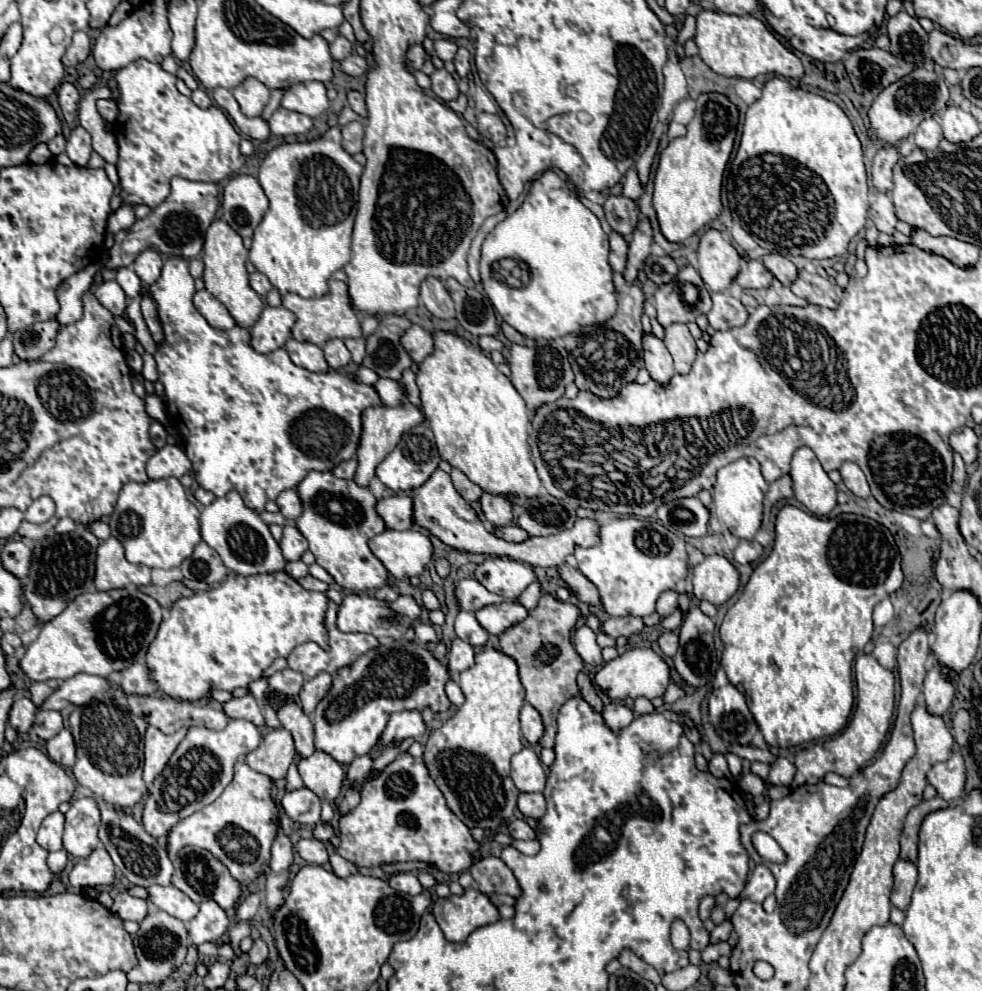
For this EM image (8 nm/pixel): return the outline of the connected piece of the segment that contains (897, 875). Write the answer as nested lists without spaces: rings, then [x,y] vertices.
[[[898,860],[894,864],[894,888],[892,888],[892,904],[900,910],[906,910],[910,906],[910,898],[912,898],[912,890],[916,886],[916,864],[914,862],[906,862],[906,860]]]

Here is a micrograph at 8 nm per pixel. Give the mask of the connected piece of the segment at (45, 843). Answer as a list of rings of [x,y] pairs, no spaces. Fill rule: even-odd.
[[[52,812],[42,820],[42,826],[38,830],[36,842],[46,850],[62,850],[62,826],[64,826],[64,814]]]

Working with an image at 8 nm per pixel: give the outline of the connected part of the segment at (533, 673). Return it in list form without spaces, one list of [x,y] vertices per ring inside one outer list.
[[[542,594],[542,598],[538,600],[538,606],[528,610],[528,616],[522,622],[510,626],[498,636],[500,650],[508,654],[510,658],[514,658],[518,664],[520,682],[526,690],[526,702],[530,702],[544,720],[544,736],[540,738],[542,748],[554,746],[558,708],[568,698],[580,694],[576,676],[584,668],[584,662],[574,650],[574,644],[570,640],[572,630],[580,616],[582,612],[578,606],[570,602],[562,602],[552,594]]]

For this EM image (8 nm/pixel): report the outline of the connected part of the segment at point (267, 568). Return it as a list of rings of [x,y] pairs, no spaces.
[[[232,490],[222,498],[216,498],[210,506],[202,508],[200,534],[204,542],[220,554],[226,568],[234,570],[236,574],[252,576],[252,574],[284,570],[286,560],[282,558],[280,546],[274,542],[268,524],[244,504],[242,496],[236,490]]]

